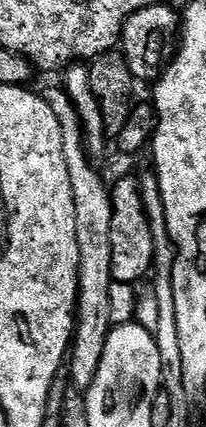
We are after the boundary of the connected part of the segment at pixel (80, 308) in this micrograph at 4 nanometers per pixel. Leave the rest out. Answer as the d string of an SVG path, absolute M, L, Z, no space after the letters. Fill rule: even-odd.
M57 88L50 91L46 94L46 101L54 116L58 116L58 124L62 128L62 144L66 152L66 168L70 172L70 188L74 192L74 220L78 231L79 288L76 300L76 328L73 331L68 369L70 368L72 384L77 389L87 390L97 375L106 340L113 327L110 301L114 268L114 247L110 245L112 191L109 183L104 183L103 176L92 167L93 159L86 149L86 135L80 121L80 113L76 111L76 105L72 103L72 97L67 90Z

